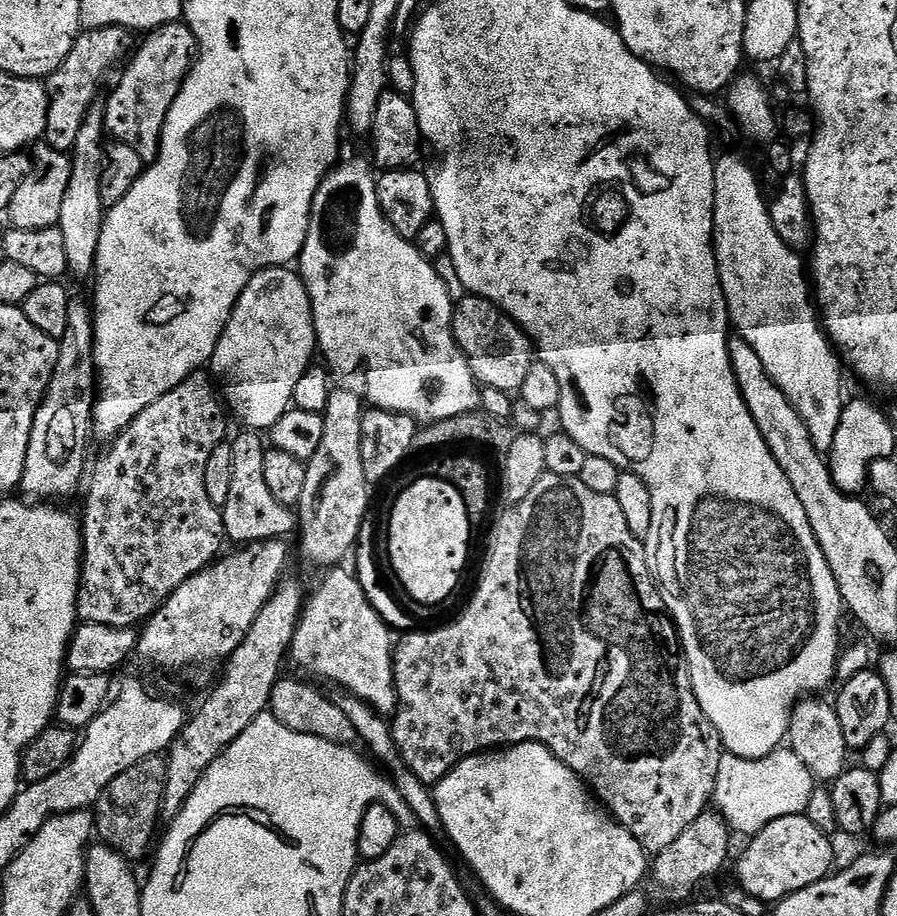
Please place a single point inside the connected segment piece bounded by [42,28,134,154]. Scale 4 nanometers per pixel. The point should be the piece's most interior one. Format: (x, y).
(72, 89)

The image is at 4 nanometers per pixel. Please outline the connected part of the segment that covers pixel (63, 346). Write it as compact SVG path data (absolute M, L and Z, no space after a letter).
M74 298L72 300L69 309L69 321L66 322L66 331L59 341L60 346L57 365L54 366L54 373L51 374L50 378L50 386L47 387L47 392L39 406L38 414L36 414L34 418L34 429L30 434L30 446L27 448L26 466L23 467L23 478L20 487L23 493L24 491L26 492L24 493L25 495L40 500L55 500L54 498L70 495L77 488L80 480L82 479L82 482L86 476L86 464L84 468L84 459L88 456L88 432L90 436L90 429L92 428L92 406L98 391L98 385L96 383L96 363L94 362L94 342L96 339L94 338L94 326L92 325L92 308L87 299L79 300L79 298Z

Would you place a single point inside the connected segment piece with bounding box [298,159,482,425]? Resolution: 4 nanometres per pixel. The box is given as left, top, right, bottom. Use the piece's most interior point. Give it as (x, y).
(380, 303)

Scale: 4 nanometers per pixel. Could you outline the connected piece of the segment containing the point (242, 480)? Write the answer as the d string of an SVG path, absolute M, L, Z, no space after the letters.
M240 430L236 437L231 437L232 481L230 495L226 497L221 512L225 535L237 544L259 543L265 540L287 537L297 527L295 513L279 503L274 494L266 487L266 478L262 474L262 458L266 451L266 440L259 431Z

